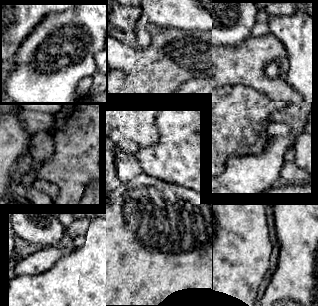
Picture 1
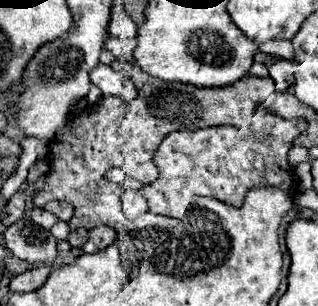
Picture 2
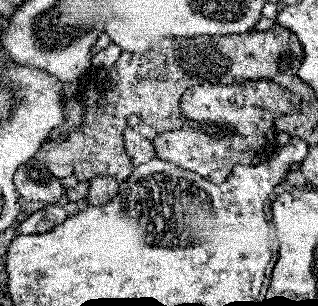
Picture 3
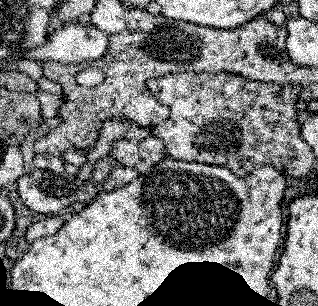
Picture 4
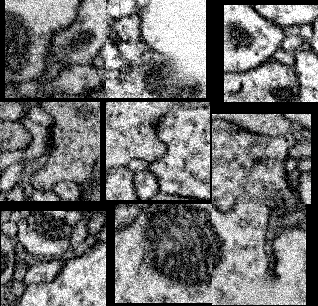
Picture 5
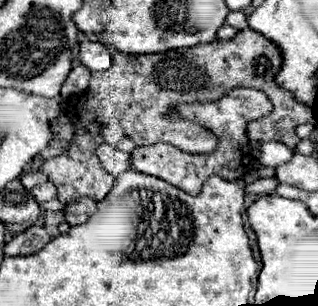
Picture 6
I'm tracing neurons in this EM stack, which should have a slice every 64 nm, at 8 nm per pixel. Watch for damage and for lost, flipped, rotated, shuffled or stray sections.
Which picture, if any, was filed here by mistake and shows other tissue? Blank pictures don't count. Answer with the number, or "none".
none

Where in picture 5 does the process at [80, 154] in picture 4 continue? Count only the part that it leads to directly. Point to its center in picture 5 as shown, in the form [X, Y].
[68, 191]

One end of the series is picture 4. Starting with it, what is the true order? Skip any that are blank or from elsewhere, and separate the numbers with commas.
4, 5, 2, 1, 3, 6

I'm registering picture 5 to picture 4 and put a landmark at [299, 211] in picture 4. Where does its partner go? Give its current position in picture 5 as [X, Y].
[286, 251]

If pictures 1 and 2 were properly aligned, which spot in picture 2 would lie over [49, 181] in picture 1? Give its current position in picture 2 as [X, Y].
[57, 204]

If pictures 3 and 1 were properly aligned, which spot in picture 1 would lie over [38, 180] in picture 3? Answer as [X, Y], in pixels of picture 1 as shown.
[36, 220]

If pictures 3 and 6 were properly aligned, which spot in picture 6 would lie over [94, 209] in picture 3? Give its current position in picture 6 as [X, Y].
[76, 228]

